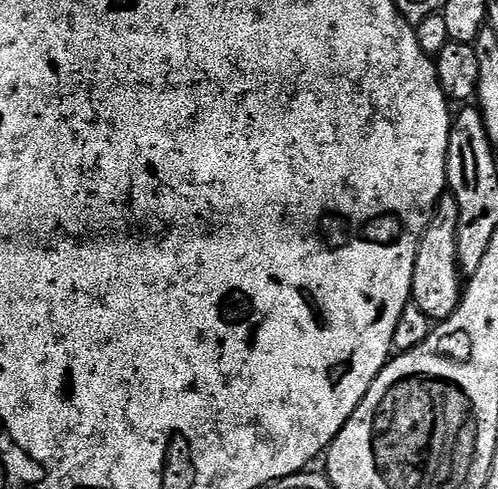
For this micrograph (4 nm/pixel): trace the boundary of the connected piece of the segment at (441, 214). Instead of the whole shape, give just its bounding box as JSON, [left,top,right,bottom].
[411,194,462,322]

